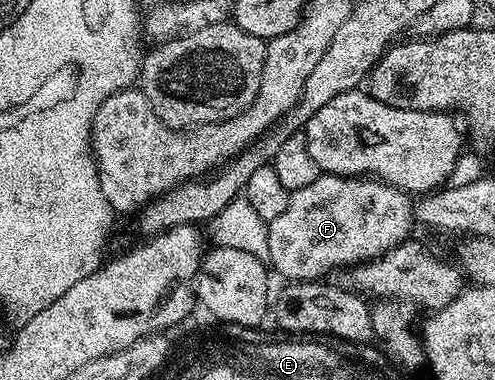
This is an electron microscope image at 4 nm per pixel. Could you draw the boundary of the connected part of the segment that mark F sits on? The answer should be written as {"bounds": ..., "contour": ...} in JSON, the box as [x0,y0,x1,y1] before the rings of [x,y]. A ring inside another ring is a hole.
{"bounds":[268,173,415,280],"contour":[[[321,173],[315,184],[299,188],[289,195],[289,203],[280,216],[268,222],[268,247],[270,258],[268,265],[285,277],[285,280],[317,280],[328,270],[337,270],[356,266],[359,262],[368,262],[386,254],[400,242],[410,237],[409,229],[415,226],[414,199],[398,186],[372,176],[342,176]]]}

